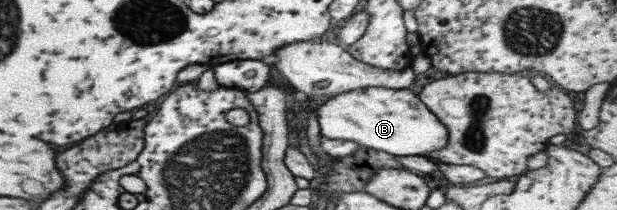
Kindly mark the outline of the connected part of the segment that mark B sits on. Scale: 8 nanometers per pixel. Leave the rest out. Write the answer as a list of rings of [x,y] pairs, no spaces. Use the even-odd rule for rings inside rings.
[[[363,87],[335,93],[315,107],[315,118],[320,135],[326,139],[351,140],[393,156],[425,156],[425,153],[445,148],[447,142],[445,126],[407,88]]]

